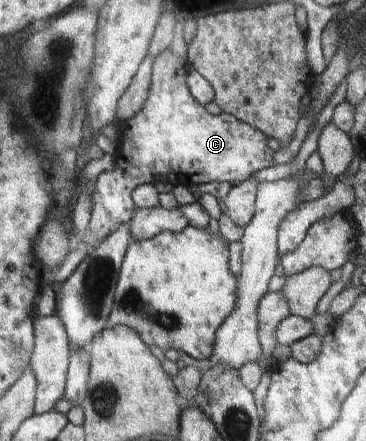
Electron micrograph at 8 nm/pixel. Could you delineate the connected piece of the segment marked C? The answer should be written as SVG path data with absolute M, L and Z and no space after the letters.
M170 48L155 57L148 99L134 117L126 120L120 137L128 148L114 155L117 167L102 172L95 183L89 229L99 240L104 241L135 217L132 193L139 184L161 181L188 186L202 179L228 181L235 186L275 165L275 151L270 149L268 137L261 129L228 112L214 115L196 101L187 81L191 69L187 57L179 57Z

